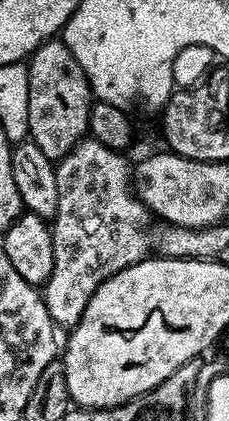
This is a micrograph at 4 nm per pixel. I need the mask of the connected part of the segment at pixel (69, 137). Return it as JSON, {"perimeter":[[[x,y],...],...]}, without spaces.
{"perimeter":[[[60,38],[45,40],[28,57],[28,130],[44,154],[55,162],[62,159],[90,131],[90,83],[72,50]]]}

